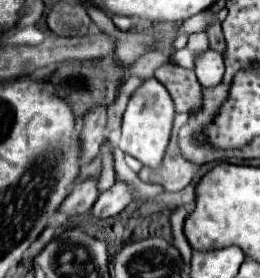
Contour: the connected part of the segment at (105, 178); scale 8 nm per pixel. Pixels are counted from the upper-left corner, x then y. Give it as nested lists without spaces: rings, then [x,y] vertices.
[[[103,145],[101,157],[103,157],[103,173],[99,177],[99,193],[103,193],[105,189],[113,187],[113,183],[115,183],[115,173],[113,173],[113,163],[111,163],[111,151],[109,151],[107,145]]]

